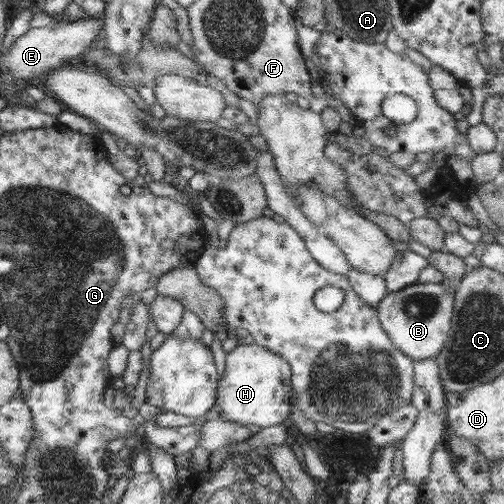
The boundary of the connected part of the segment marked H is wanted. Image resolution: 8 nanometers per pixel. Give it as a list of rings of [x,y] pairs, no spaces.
[[[255,343],[252,344],[238,344],[225,356],[225,371],[217,382],[217,396],[215,396],[215,403],[220,417],[223,421],[237,423],[239,425],[255,424],[260,428],[266,426],[273,426],[287,421],[287,416],[291,412],[296,412],[296,407],[293,407],[289,400],[291,394],[294,394],[291,388],[291,372],[287,361],[283,357],[277,356],[265,347],[260,347]]]

